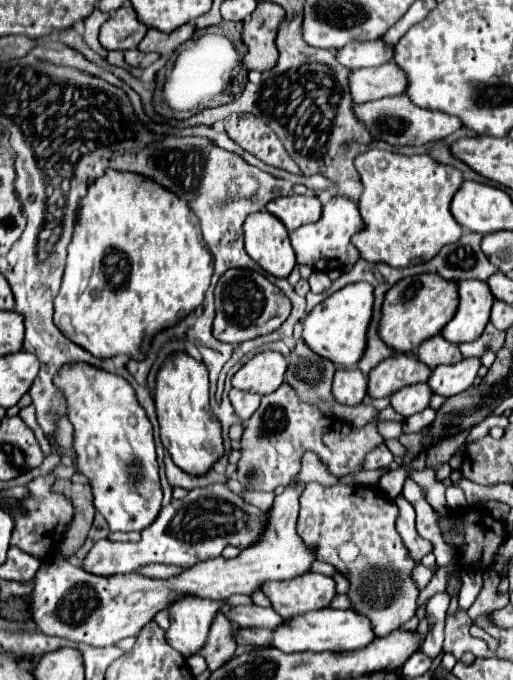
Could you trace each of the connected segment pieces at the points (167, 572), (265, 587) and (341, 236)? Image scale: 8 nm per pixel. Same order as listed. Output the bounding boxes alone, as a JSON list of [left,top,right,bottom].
[[139,563,183,577],[259,571,335,619],[289,195,365,271]]

